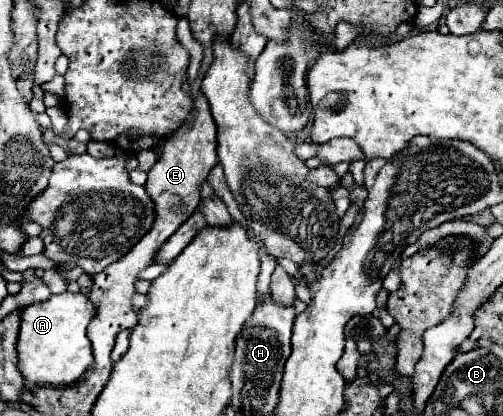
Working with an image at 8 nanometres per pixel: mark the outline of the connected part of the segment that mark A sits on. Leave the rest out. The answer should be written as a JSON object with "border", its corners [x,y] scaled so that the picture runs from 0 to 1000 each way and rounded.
{"border":[[[125,702],[89,726],[58,731],[42,745],[42,793],[34,817],[38,894],[54,918],[129,928],[157,913],[185,875],[181,822],[169,803],[189,740],[169,707]]]}

